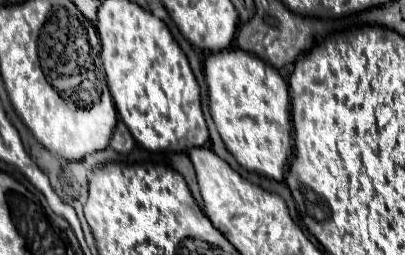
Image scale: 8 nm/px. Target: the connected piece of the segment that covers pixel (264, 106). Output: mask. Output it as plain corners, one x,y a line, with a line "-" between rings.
222,50
210,54
204,62
210,112
214,124
236,162
272,180
282,180
292,156
290,92
278,70
244,50

